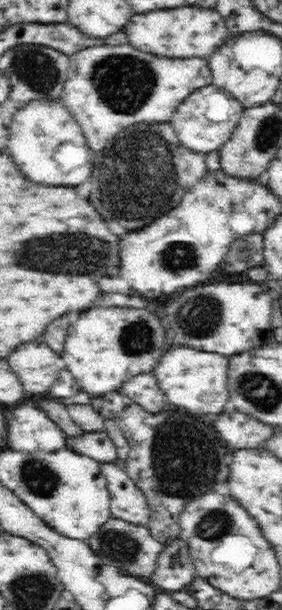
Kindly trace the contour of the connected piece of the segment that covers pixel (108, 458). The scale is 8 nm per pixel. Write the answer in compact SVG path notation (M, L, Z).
M104 430L86 433L78 439L68 438L68 445L75 453L92 458L104 466L117 466L119 463L118 448Z

